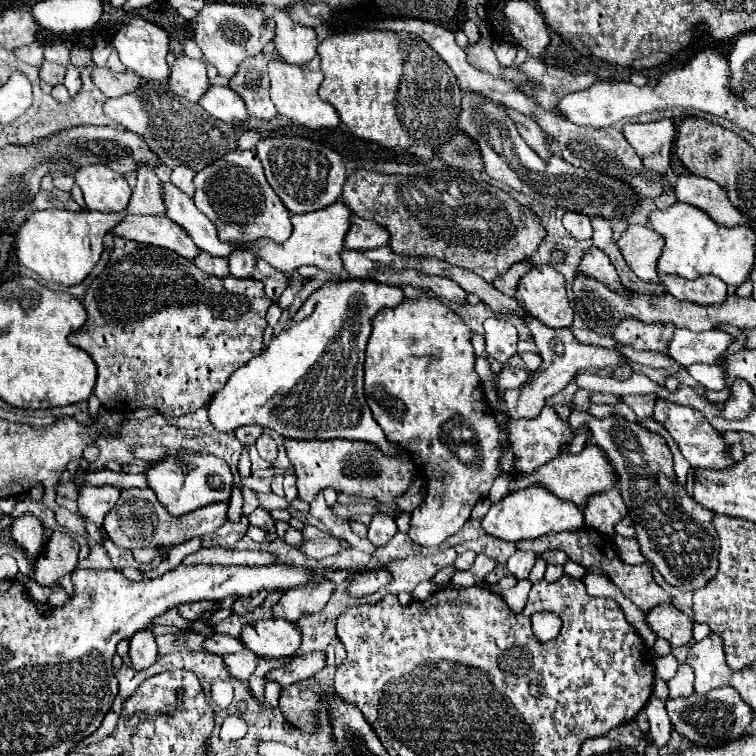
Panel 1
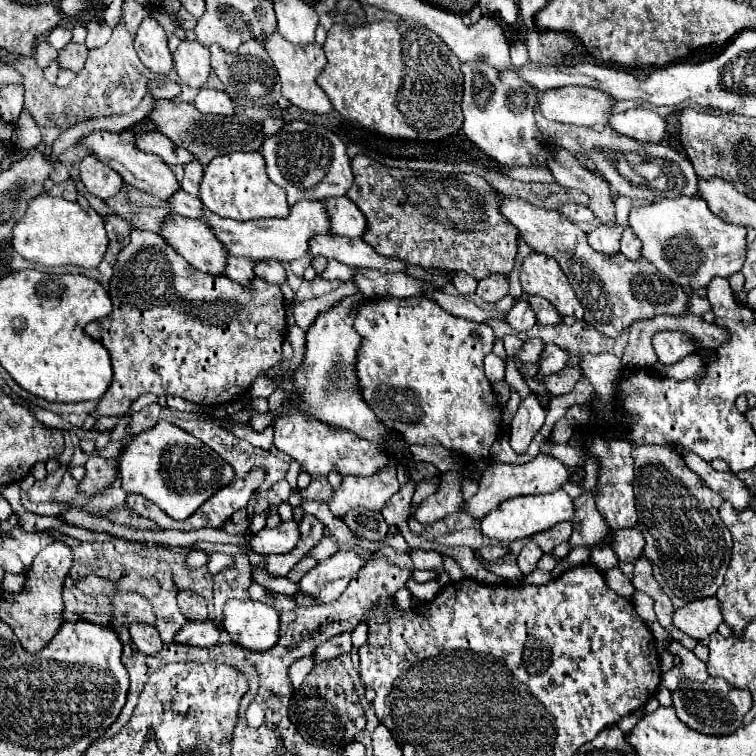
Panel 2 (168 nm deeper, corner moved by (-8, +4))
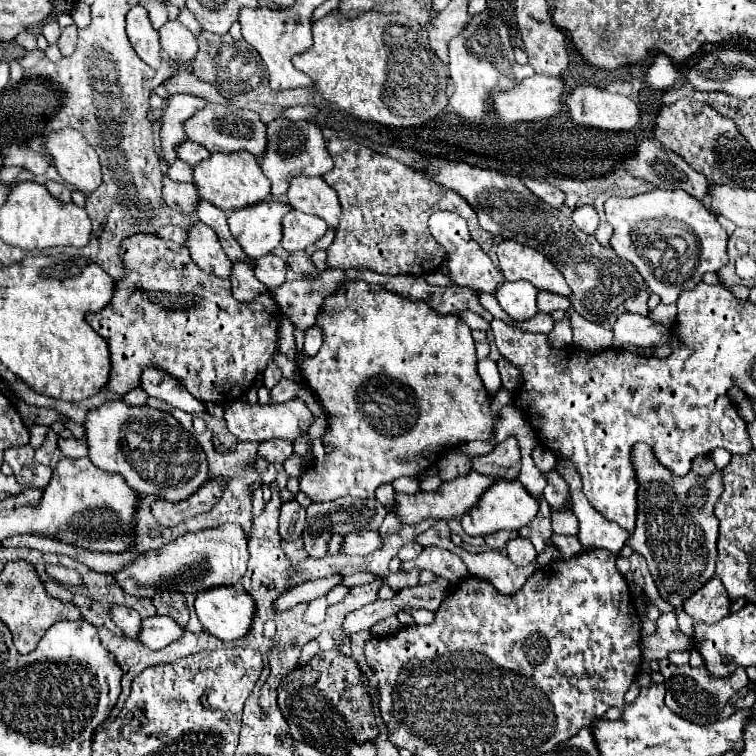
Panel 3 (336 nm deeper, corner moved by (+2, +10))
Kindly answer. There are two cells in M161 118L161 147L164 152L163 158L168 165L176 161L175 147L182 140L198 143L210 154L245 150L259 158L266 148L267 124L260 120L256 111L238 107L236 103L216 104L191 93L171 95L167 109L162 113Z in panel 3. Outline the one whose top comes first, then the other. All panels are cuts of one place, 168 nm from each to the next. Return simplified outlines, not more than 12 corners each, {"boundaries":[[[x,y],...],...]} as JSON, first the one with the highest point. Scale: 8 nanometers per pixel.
{"boundaries":[[[191,93],[171,95],[162,113],[163,158],[176,161],[182,124],[206,107]],[[236,103],[206,107],[182,124],[210,154],[266,148],[267,124]]]}

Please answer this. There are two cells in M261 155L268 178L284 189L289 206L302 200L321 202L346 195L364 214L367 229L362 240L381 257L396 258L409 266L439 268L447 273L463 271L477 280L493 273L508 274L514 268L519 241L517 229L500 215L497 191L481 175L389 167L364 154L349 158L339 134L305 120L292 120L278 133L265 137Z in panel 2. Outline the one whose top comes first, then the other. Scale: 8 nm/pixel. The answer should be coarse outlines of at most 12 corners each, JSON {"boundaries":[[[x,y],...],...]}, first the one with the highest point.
{"boundaries":[[[290,121],[261,147],[289,206],[346,195],[339,134]],[[351,158],[362,240],[477,280],[517,229],[481,175]]]}

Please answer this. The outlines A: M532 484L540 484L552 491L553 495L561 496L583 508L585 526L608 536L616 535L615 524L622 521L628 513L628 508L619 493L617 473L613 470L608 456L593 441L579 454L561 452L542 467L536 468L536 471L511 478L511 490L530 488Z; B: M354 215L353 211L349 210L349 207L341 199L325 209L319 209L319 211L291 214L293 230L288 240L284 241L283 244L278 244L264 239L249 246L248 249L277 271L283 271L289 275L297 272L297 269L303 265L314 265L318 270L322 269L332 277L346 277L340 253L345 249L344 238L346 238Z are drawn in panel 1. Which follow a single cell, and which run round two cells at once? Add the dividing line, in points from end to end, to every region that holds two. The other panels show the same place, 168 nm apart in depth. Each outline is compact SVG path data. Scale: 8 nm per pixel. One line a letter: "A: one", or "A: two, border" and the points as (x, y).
A: two, border (618, 488), (594, 494), (582, 507)
B: one

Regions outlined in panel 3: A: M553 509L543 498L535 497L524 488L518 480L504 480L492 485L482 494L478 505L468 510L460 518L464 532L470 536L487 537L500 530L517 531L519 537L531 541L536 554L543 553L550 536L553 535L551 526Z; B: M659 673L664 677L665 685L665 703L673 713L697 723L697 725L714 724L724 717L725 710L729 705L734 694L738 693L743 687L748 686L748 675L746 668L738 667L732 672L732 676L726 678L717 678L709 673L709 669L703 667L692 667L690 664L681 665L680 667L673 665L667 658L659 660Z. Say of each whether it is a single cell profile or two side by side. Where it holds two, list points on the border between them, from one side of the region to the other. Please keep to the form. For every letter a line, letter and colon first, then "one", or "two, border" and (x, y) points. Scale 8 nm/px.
A: two, border (541, 498), (536, 515), (518, 531)
B: one

